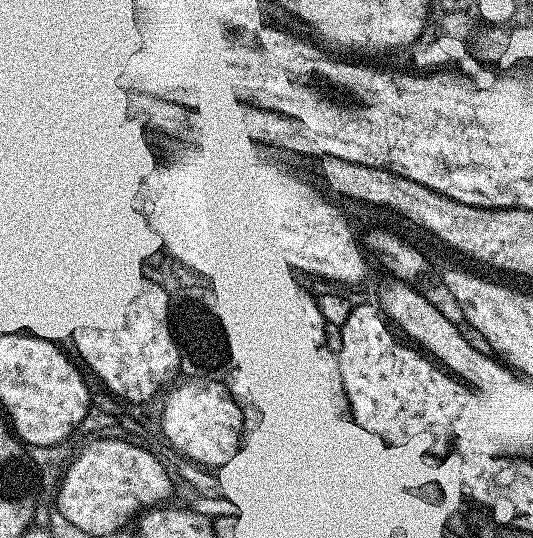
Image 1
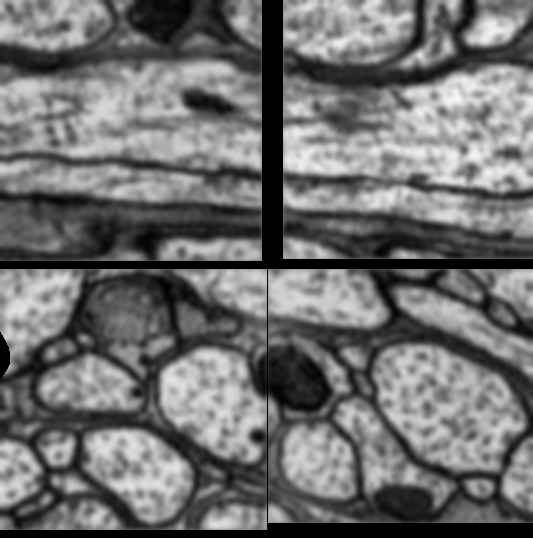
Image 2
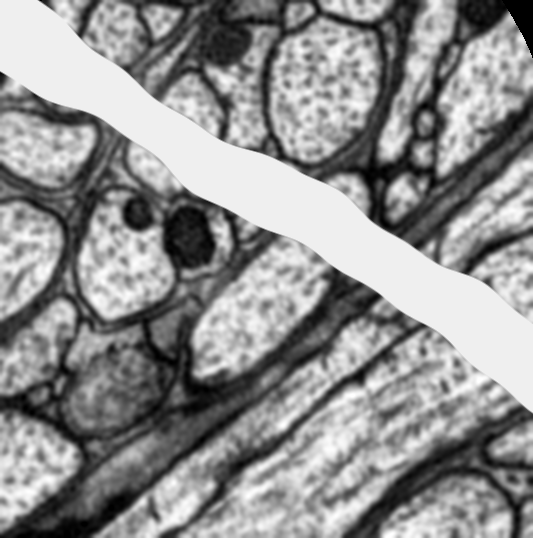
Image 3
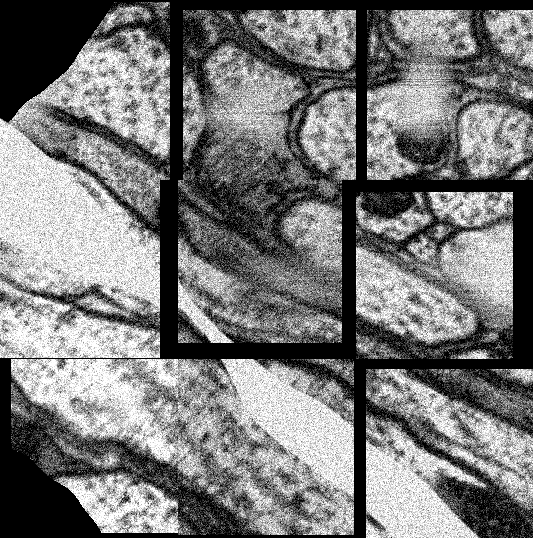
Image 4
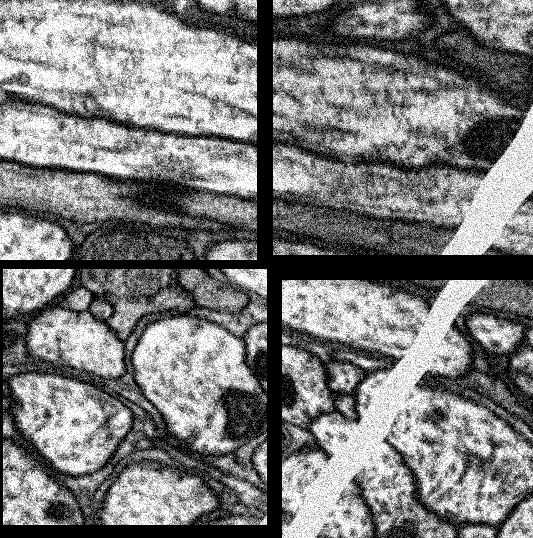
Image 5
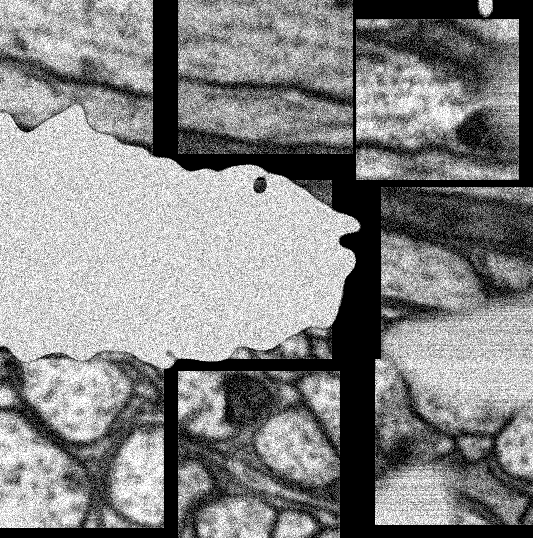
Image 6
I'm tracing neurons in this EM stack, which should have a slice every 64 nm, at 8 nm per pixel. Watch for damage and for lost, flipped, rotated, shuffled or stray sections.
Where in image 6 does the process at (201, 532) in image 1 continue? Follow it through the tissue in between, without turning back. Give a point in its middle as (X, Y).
(236, 528)

